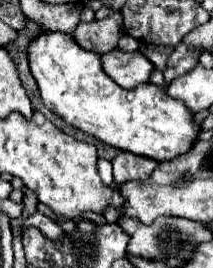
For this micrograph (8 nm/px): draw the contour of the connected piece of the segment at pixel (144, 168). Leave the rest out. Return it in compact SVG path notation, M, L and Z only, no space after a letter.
M121 152L117 158L111 160L113 164L113 178L115 186L123 186L131 180L147 180L151 178L157 162L147 156L137 156L131 152Z

